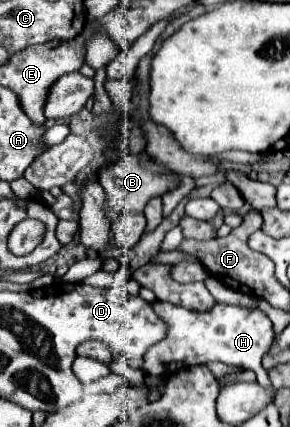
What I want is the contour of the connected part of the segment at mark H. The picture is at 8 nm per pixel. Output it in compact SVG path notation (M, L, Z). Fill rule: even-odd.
M156 300L152 304L156 316L160 316L168 330L166 338L154 344L146 354L142 362L142 372L148 376L162 376L172 374L186 366L205 365L217 377L235 370L254 370L257 382L264 388L271 388L272 383L267 371L262 367L262 356L270 350L270 344L274 340L274 330L270 318L260 310L250 310L242 306L230 306L230 304L214 304L206 312L192 312L182 306L160 302Z

